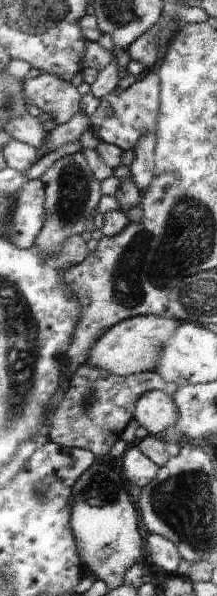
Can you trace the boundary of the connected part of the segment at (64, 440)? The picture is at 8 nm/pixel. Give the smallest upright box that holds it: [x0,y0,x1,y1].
[48,365,177,456]

